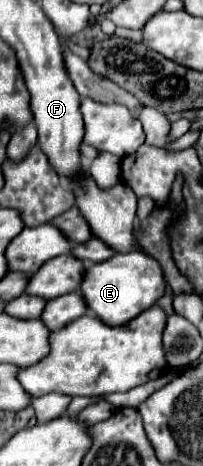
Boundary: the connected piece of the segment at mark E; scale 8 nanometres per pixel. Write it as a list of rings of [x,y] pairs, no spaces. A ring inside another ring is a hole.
[[[115,253],[111,259],[93,263],[85,269],[79,287],[87,307],[107,325],[125,325],[135,315],[155,305],[165,291],[165,279],[159,263],[143,253]]]

